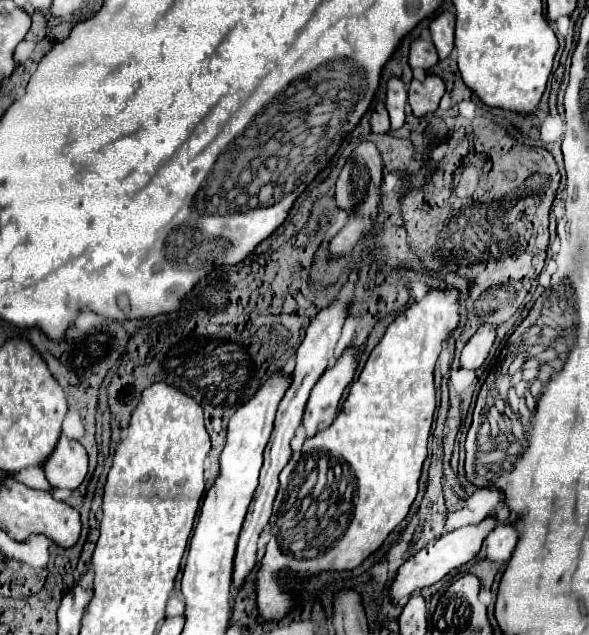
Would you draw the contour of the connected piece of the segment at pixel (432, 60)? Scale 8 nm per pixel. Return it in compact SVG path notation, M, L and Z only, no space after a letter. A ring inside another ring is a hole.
M413 39L411 47L409 47L409 65L421 67L421 69L431 69L433 65L437 65L437 51L433 41L425 41L425 39Z

